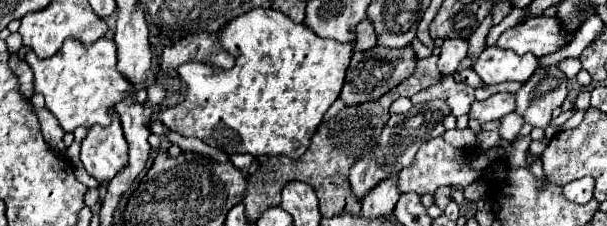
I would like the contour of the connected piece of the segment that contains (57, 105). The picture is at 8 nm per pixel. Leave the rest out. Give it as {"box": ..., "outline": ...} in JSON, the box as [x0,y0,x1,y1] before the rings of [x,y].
{"box":[25,39,147,133],"outline":[[[67,39],[63,43],[63,47],[49,59],[37,59],[35,53],[27,53],[25,55],[27,65],[33,69],[35,73],[35,93],[43,93],[45,97],[45,107],[57,117],[59,125],[63,127],[65,133],[73,133],[77,127],[93,127],[93,125],[109,125],[111,123],[111,115],[109,109],[113,109],[119,101],[123,101],[125,97],[135,97],[137,103],[145,103],[147,101],[147,91],[145,89],[135,89],[135,85],[131,85],[131,81],[127,81],[127,77],[123,77],[117,69],[117,53],[115,53],[115,41],[111,39],[97,39],[91,45],[83,45],[77,39]]]}

